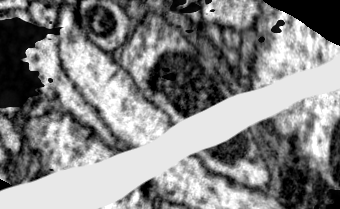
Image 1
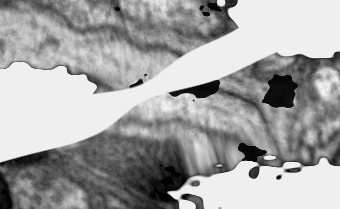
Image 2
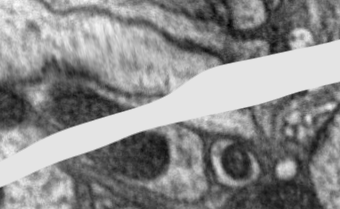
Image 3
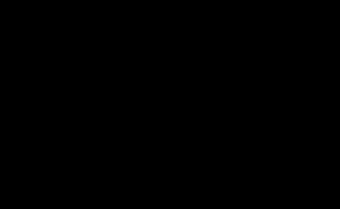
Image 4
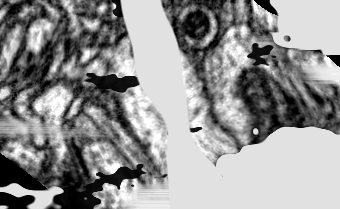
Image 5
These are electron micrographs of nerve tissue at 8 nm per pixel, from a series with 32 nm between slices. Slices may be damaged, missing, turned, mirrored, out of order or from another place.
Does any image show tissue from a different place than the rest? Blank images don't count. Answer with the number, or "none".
none

